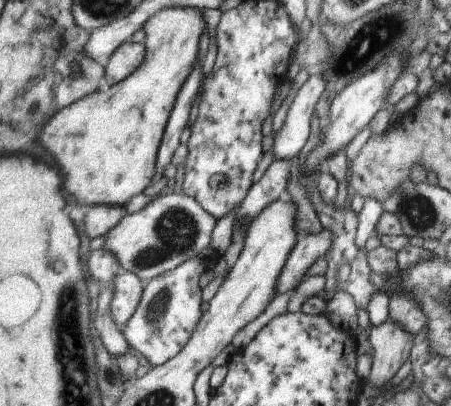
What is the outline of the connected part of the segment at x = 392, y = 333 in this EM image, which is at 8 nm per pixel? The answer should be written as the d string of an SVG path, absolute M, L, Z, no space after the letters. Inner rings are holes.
M390 320L372 326L369 340L373 347L373 362L368 381L384 387L392 376L409 359L414 345L413 333Z

